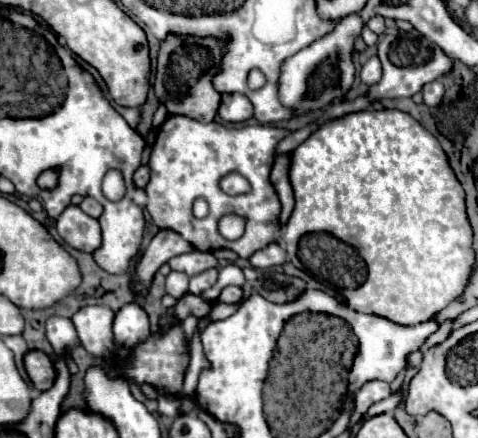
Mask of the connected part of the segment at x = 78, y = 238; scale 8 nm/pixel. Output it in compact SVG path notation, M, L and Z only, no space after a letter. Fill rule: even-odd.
M69 205L57 219L59 237L77 251L93 253L101 247L99 221L83 213L79 207Z

